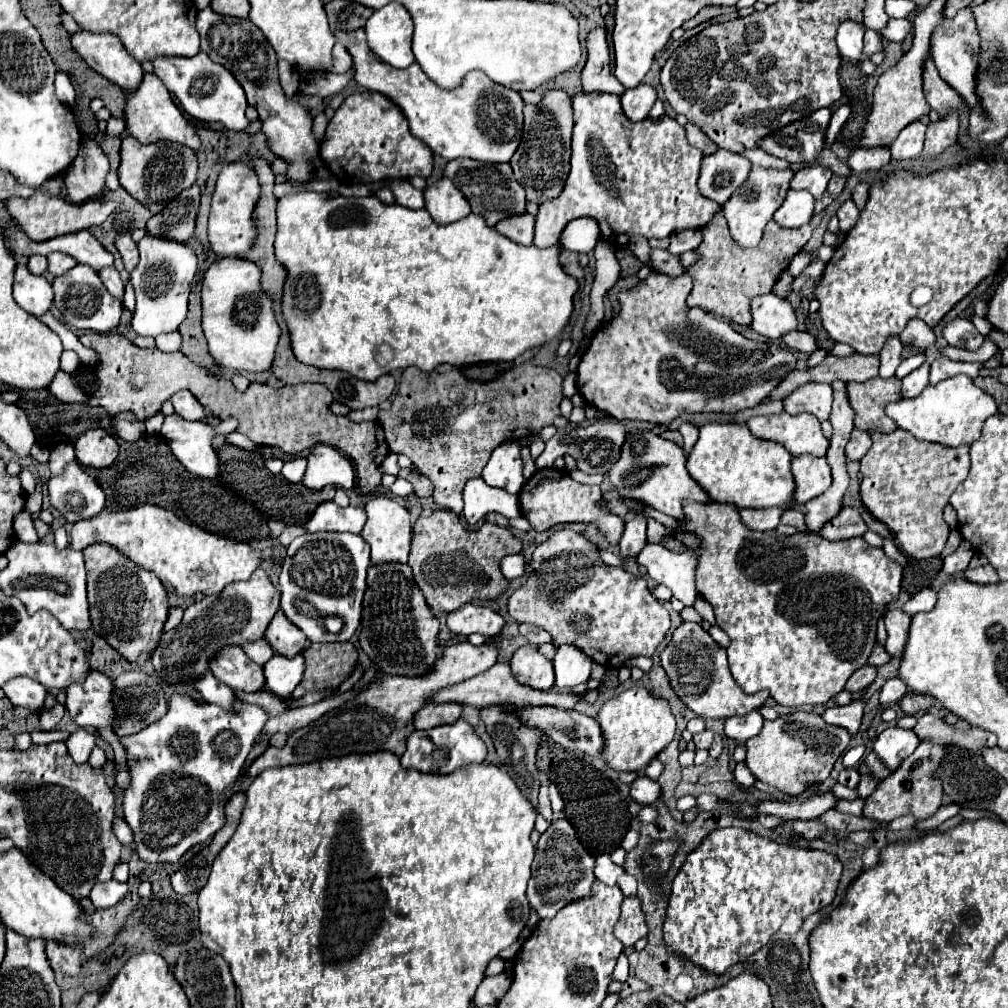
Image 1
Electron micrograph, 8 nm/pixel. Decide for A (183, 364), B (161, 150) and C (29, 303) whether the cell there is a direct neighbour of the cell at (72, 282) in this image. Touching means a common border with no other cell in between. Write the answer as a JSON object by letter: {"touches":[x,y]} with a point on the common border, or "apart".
{"A":{"touches":[98,332]},"B":"apart","C":{"touches":[53,294]}}

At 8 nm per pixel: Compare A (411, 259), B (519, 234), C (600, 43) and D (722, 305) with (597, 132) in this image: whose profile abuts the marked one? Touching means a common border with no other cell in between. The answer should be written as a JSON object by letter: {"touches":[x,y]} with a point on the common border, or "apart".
{"A":{"touches":[544,247]},"B":{"touches":[533,230]},"C":{"touches":[600,91]},"D":{"touches":[710,219]}}

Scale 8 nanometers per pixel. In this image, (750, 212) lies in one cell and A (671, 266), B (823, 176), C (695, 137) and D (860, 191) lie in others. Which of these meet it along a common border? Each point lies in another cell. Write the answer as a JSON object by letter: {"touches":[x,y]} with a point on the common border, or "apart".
{"A":"apart","B":{"touches":[790,180]},"C":"apart","D":"apart"}

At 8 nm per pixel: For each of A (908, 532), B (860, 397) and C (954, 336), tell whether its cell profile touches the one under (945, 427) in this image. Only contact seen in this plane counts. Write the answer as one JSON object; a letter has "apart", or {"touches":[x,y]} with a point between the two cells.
{"A":{"touches":[931,442]},"B":{"touches":[888,415]},"C":"apart"}

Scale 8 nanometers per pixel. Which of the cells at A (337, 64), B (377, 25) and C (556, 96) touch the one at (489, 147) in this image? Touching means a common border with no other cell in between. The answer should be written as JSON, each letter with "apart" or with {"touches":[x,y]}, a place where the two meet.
{"A":{"touches":[347,52]},"B":{"touches":[380,57]},"C":{"touches":[521,133]}}

